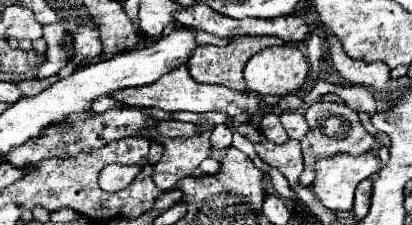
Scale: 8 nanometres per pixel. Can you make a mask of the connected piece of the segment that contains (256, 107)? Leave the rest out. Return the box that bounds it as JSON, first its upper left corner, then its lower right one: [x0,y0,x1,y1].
[115,67,265,117]

